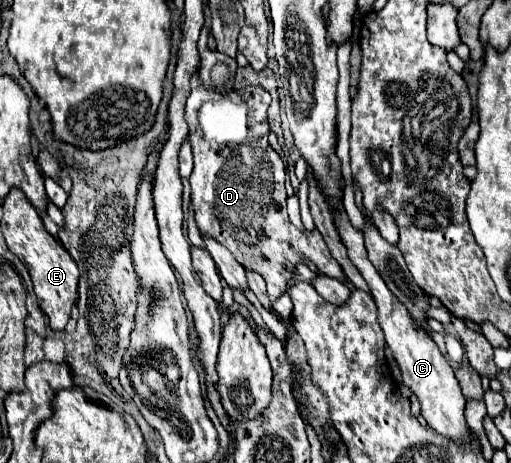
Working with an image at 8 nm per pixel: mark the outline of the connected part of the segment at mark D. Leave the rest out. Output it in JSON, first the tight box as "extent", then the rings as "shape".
{"extent":[186,72,346,302],"shape":[[[194,72],[192,80],[190,80],[190,96],[188,96],[188,102],[186,102],[186,122],[190,126],[190,142],[192,142],[192,152],[194,152],[194,172],[190,176],[190,186],[192,186],[192,204],[194,204],[194,214],[196,214],[196,224],[200,228],[200,232],[206,232],[210,236],[214,236],[220,244],[224,244],[238,262],[244,264],[244,268],[254,268],[258,270],[258,274],[262,274],[262,278],[266,280],[266,286],[268,286],[268,298],[274,302],[276,298],[280,298],[284,292],[286,292],[286,280],[290,278],[290,272],[292,272],[292,264],[298,264],[302,262],[302,256],[306,256],[306,260],[312,260],[318,270],[326,276],[334,276],[338,280],[346,280],[342,268],[336,264],[336,260],[330,256],[330,250],[326,248],[326,242],[322,240],[320,232],[314,230],[314,232],[300,232],[298,228],[294,228],[288,220],[288,214],[286,214],[286,190],[284,190],[284,162],[282,158],[272,150],[272,146],[268,144],[268,120],[266,120],[266,110],[268,110],[268,104],[270,104],[270,94],[260,88],[260,86],[246,86],[242,90],[228,90],[224,94],[216,92],[214,88],[206,88],[202,86],[200,78],[198,78],[198,72]]]}

